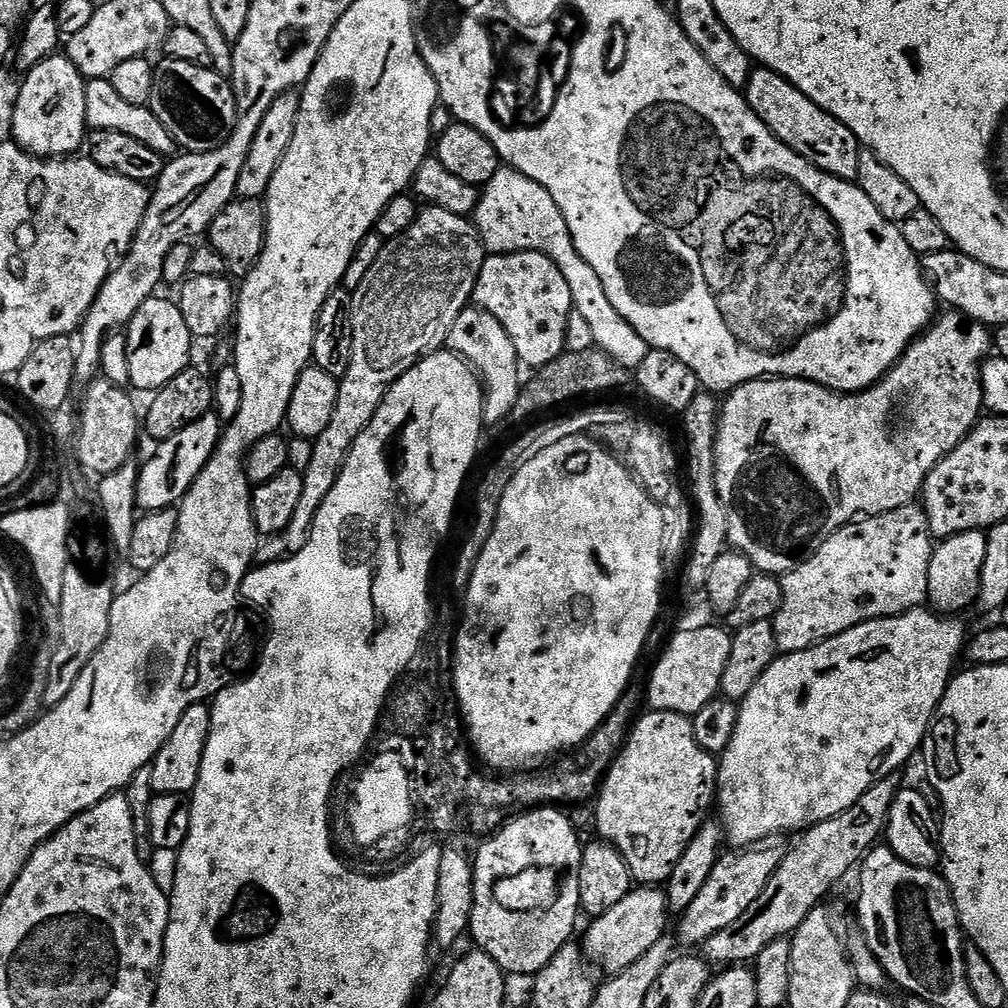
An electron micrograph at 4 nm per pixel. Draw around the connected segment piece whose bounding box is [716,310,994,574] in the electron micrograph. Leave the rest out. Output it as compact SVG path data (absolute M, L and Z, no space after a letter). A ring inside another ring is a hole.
M955 310L945 311L945 316L933 319L930 327L912 341L912 345L900 355L898 363L872 388L865 392L841 394L824 388L809 380L791 378L765 378L751 380L732 389L722 400L720 423L716 425L716 481L718 498L726 510L726 530L728 543L735 551L750 558L753 569L760 574L783 574L793 572L802 562L806 562L840 528L846 527L857 518L881 516L883 512L898 510L913 503L923 493L926 478L934 466L954 450L970 434L970 430L982 419L984 391L980 381L980 369L989 359L994 348L994 336L985 325L971 320Z

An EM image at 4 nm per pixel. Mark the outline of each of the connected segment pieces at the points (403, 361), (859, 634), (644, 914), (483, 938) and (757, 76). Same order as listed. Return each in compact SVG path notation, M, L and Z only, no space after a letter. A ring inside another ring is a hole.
M424 206L419 209L414 218L414 226L410 226L410 230L406 230L402 234L395 236L393 240L387 241L382 250L382 254L378 254L378 262L374 262L374 266L370 266L370 270L366 270L366 278L362 278L362 282L352 292L352 361L346 370L344 376L339 377L340 389L338 390L338 402L334 406L334 415L330 417L330 426L326 426L326 430L322 430L322 434L312 441L314 446L314 458L310 458L310 466L306 466L304 471L304 485L302 486L302 498L298 501L294 518L290 518L290 526L286 526L286 530L282 530L276 536L269 536L256 549L256 560L260 564L276 564L279 560L286 560L289 556L298 554L298 550L302 550L302 546L306 546L308 536L312 532L312 523L318 514L318 510L326 502L326 498L330 495L330 490L334 490L334 482L338 482L338 478L342 474L342 470L346 466L346 458L350 454L350 450L354 446L354 442L358 442L358 434L362 434L362 430L366 430L366 426L370 426L370 422L374 418L374 414L380 409L380 404L384 400L384 396L388 392L389 387L398 378L402 378L402 374L406 374L420 360L426 359L432 353L441 351L447 345L450 329L454 327L454 322L458 319L458 314L462 314L462 310L469 307L472 299L472 291L478 282L478 274L482 270L485 258L484 243L480 241L480 234L476 230L476 225L469 217L459 216L458 214L450 214L450 210L442 210L431 206Z
M921 606L903 612L901 616L883 616L877 620L867 620L801 652L777 655L775 662L766 670L766 674L762 674L762 678L754 682L754 690L750 690L750 694L746 694L746 698L739 701L740 713L738 726L734 726L734 738L730 738L730 746L726 746L726 750L718 760L716 774L718 808L720 804L718 820L724 829L727 843L729 845L732 843L733 849L743 850L763 845L779 832L799 833L801 830L807 830L813 824L834 818L834 814L842 814L842 810L850 810L850 806L854 806L854 802L858 802L858 798L862 798L862 794L866 794L870 786L874 786L885 776L899 773L901 771L899 768L915 752L917 755L921 751L924 737L932 727L936 708L942 702L949 680L957 671L956 659L965 651L966 635L964 636L964 624L960 620L963 619L952 614L941 614L928 606Z
M636 886L606 914L595 917L582 939L582 947L594 961L601 973L614 977L622 970L634 966L654 942L658 942L669 931L668 893L660 886Z
M474 874L474 906L470 914L470 922L468 923L468 932L477 949L486 954L490 954L490 958L494 958L494 962L498 962L498 966L506 974L512 972L516 976L535 977L554 958L554 954L558 954L558 950L562 950L562 946L566 946L573 939L572 931L576 928L576 919L581 919L580 910L580 884L574 884L574 892L570 892L570 904L566 904L566 910L554 910L546 916L524 916L524 914L514 914L514 912L504 912L506 908L496 908L494 900L492 900L492 874L486 874L486 880L482 882L482 874Z
M753 67L748 85L742 89L742 95L747 100L750 110L758 114L774 135L787 148L794 150L806 162L810 162L818 170L836 176L840 180L855 181L858 162L862 151L861 145L848 127L838 118L834 118L826 110L822 110L802 90L798 90L782 74L769 68Z

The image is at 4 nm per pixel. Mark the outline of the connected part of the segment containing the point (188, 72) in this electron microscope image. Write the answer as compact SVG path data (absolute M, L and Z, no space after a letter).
M167 58L161 61L161 64L155 65L150 105L158 122L170 130L177 145L185 153L209 152L222 146L236 125L236 99L229 77L220 75L213 67L203 68Z

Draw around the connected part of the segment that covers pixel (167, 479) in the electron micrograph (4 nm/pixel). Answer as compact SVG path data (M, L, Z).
M209 414L198 422L190 422L186 430L178 430L174 438L166 438L155 445L156 453L143 465L139 465L138 486L136 487L136 507L141 513L157 512L163 508L179 505L184 495L194 486L198 474L210 462L220 441L222 422Z

